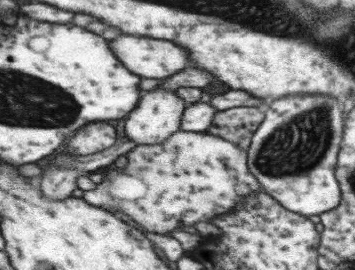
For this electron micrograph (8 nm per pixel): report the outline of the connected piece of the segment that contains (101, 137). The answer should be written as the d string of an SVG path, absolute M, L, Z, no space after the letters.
M89 123L77 131L77 135L71 139L65 153L76 156L87 156L100 153L112 148L119 140L117 129L105 123Z

